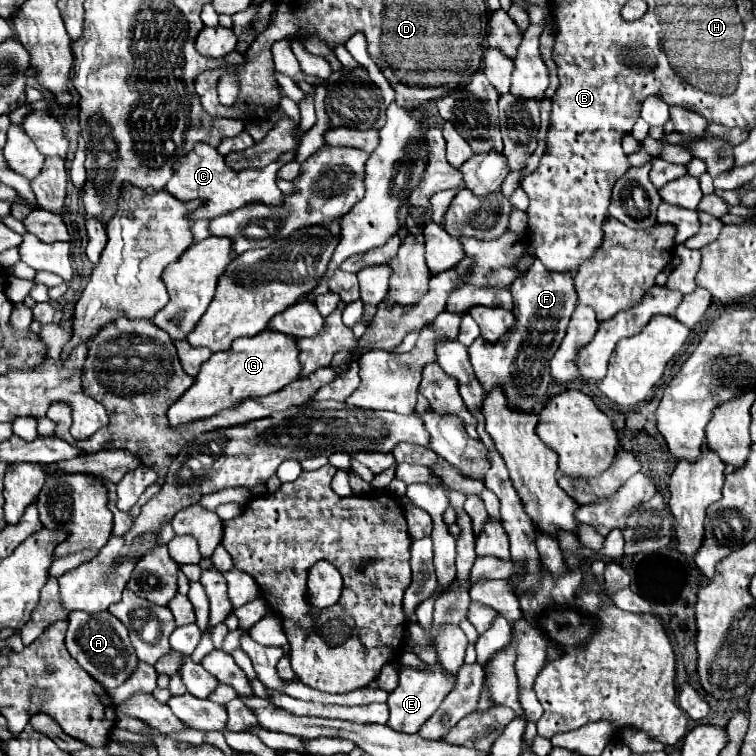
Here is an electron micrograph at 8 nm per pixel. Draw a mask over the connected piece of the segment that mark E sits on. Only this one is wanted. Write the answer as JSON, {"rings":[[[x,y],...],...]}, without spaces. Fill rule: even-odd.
{"rings":[[[432,666],[430,670],[412,670],[402,668],[400,672],[400,684],[394,692],[390,692],[388,708],[390,708],[390,720],[388,726],[396,732],[414,734],[422,728],[422,724],[438,710],[440,702],[450,694],[452,682],[446,678],[446,670],[442,666]]]}

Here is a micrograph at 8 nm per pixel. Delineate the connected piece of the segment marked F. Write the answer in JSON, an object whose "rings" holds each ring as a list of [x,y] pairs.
{"rings":[[[536,260],[526,274],[512,282],[510,292],[514,298],[514,328],[496,344],[476,338],[468,348],[468,354],[476,378],[482,382],[486,392],[496,384],[502,384],[510,404],[522,410],[532,410],[536,404],[546,400],[546,390],[550,384],[550,358],[566,334],[568,320],[578,306],[578,296],[574,292],[572,272],[546,272],[546,266],[540,260]]]}

